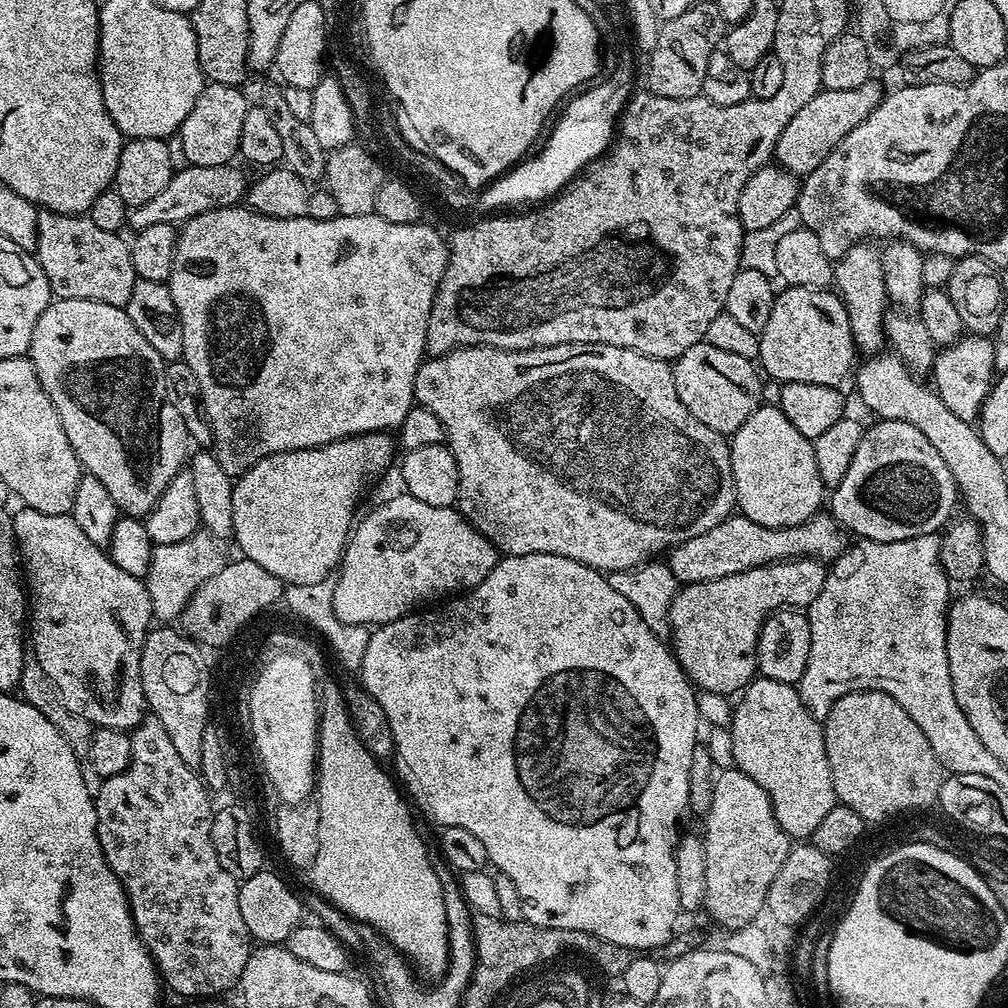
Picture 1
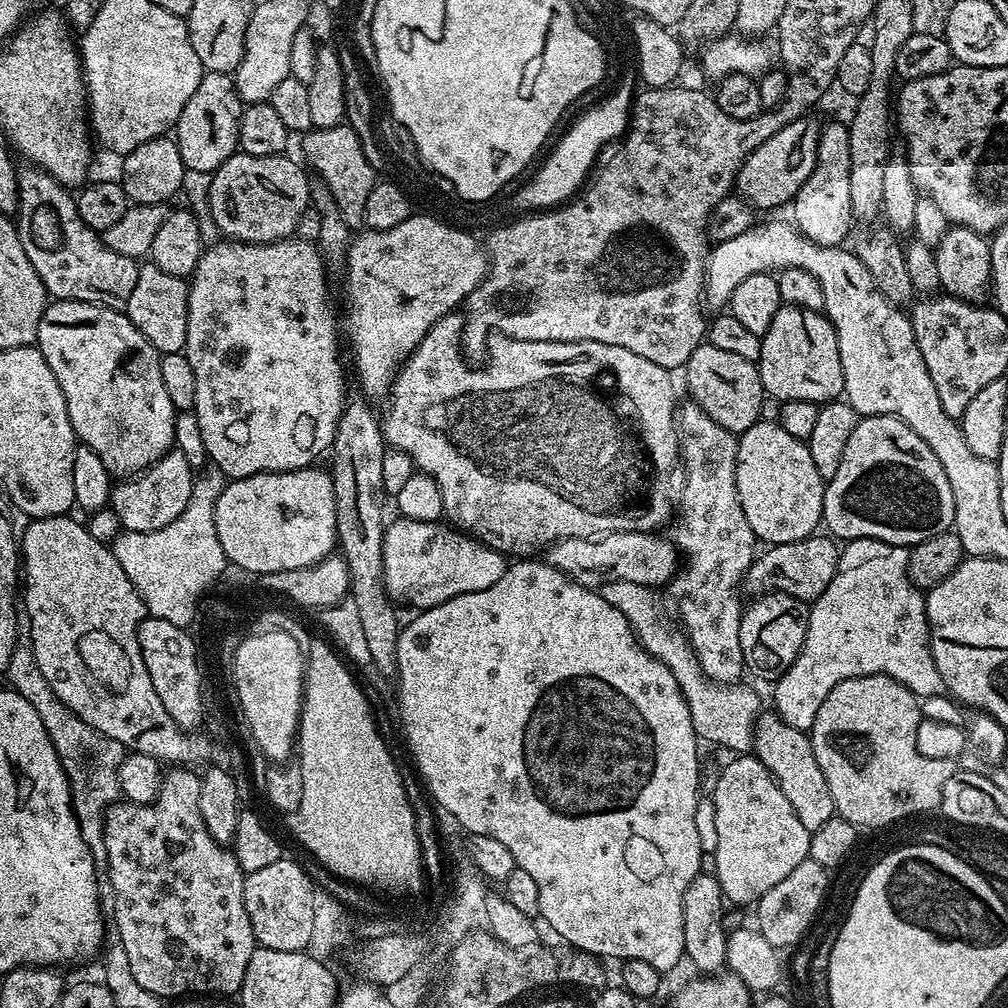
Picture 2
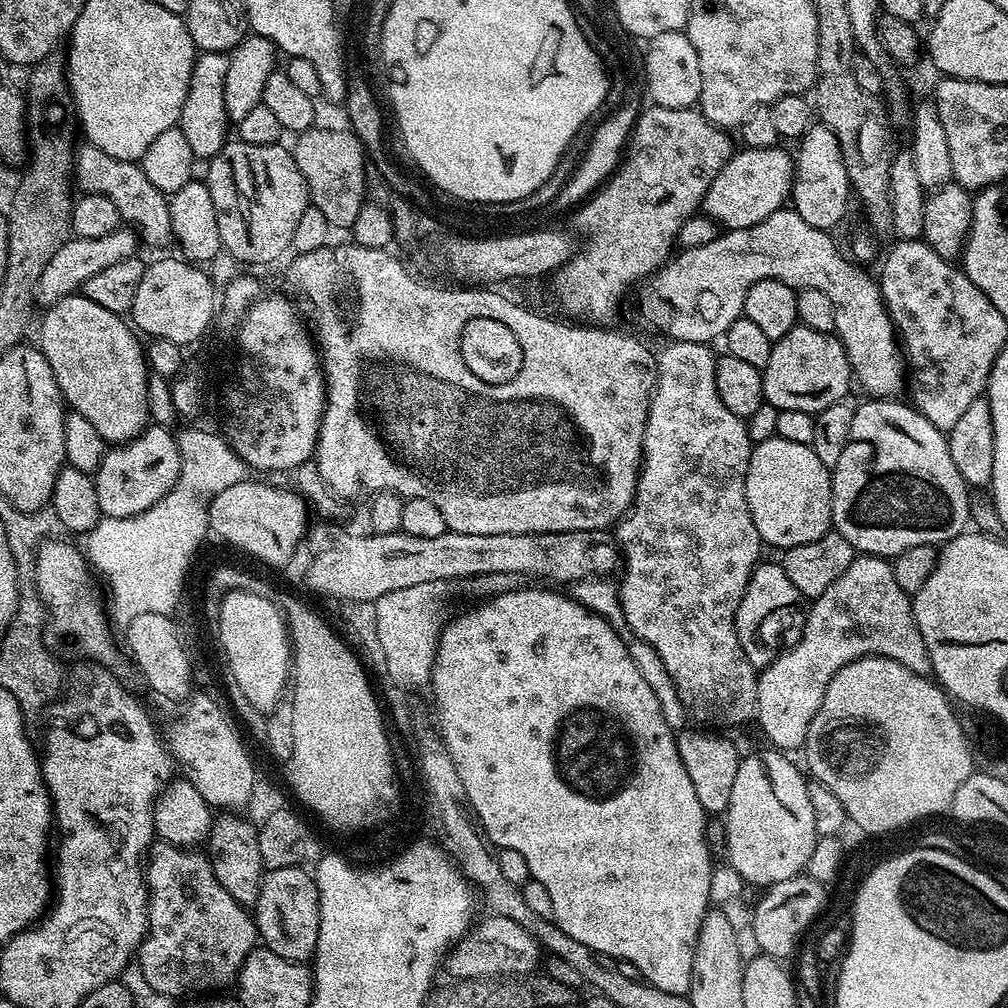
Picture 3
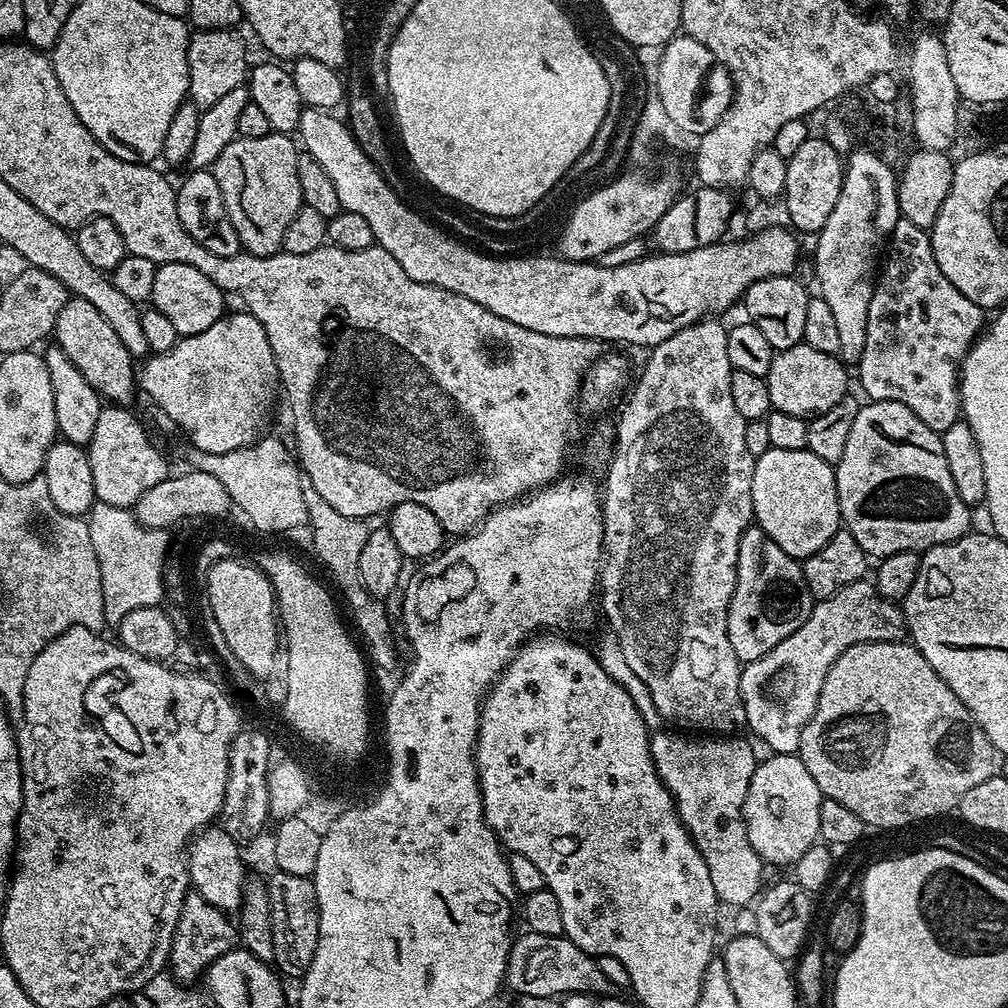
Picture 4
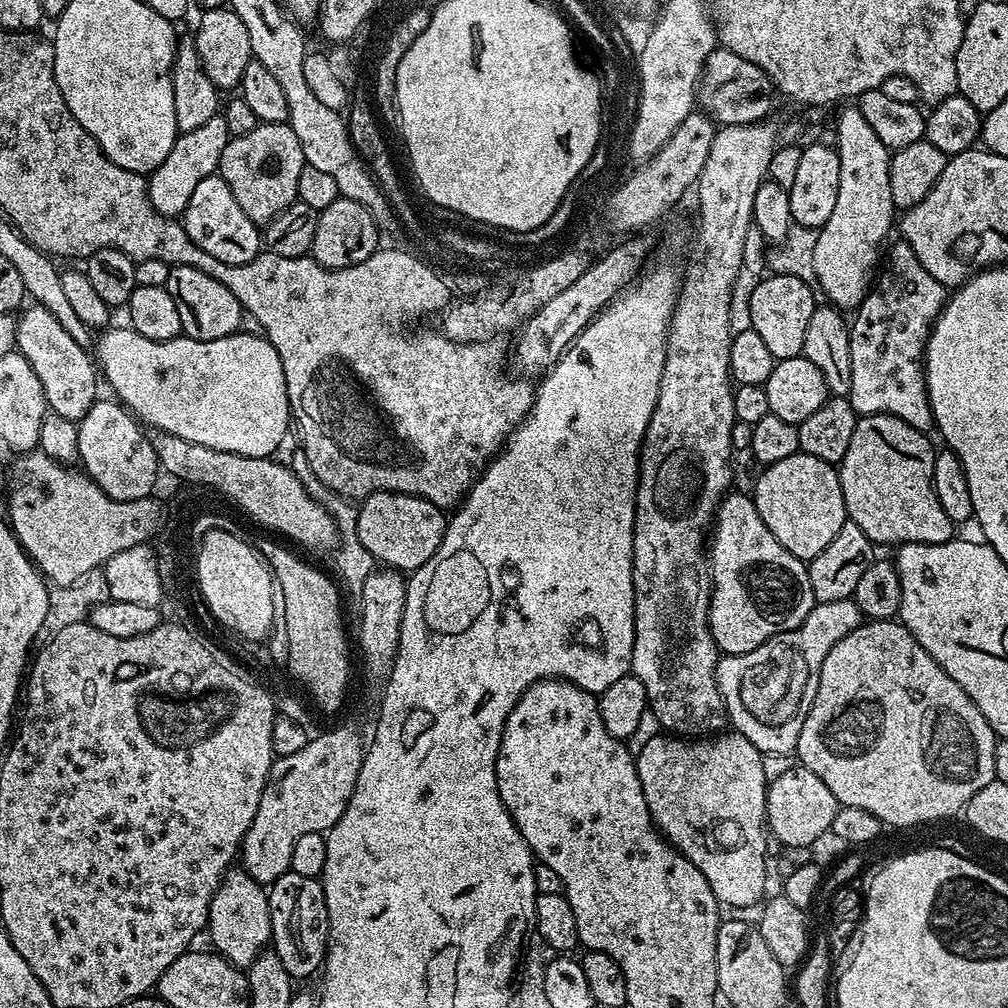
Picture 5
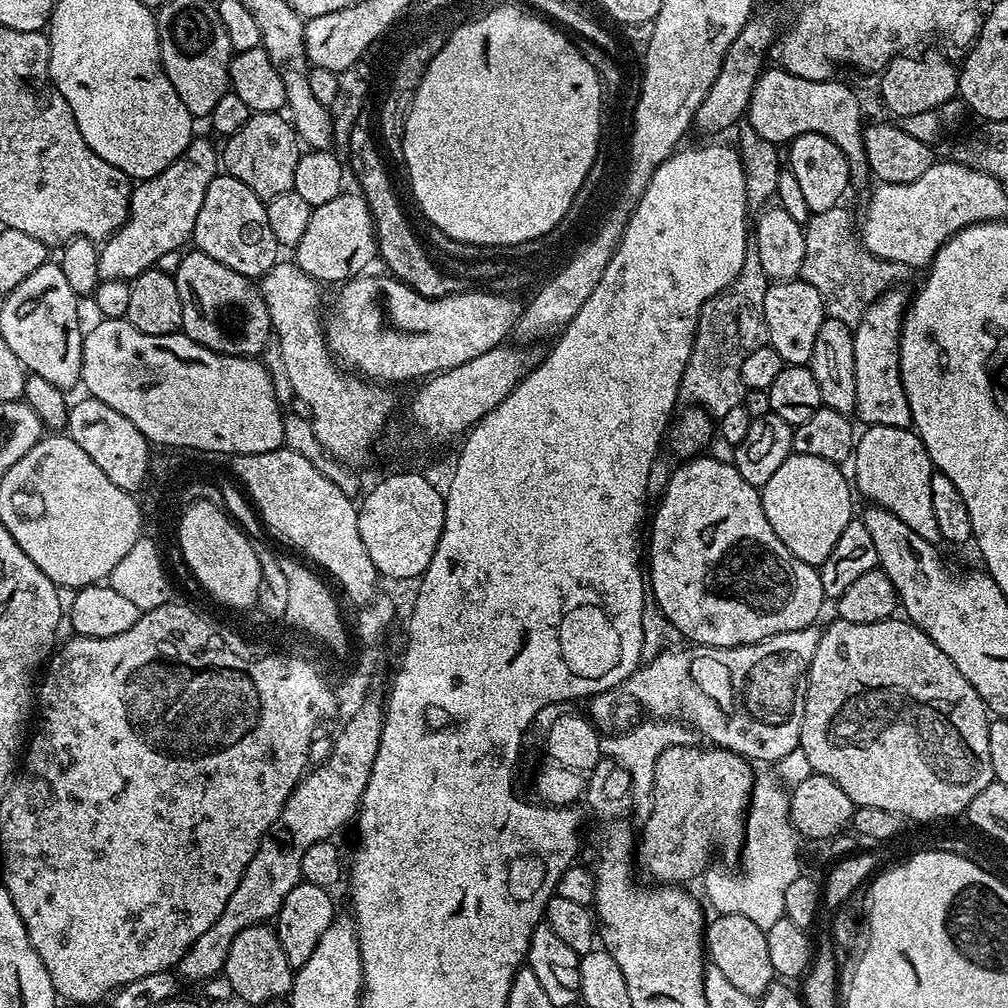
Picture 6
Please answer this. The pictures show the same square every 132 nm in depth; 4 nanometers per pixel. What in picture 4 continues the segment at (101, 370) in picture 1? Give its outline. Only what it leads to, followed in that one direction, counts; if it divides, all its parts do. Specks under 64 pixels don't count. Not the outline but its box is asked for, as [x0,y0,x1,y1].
[54,299,138,406]

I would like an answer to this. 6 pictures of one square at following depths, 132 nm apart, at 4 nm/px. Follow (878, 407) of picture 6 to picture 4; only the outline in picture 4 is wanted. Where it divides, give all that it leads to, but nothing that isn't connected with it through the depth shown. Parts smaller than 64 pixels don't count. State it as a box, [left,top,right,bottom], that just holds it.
[858,218,985,434]

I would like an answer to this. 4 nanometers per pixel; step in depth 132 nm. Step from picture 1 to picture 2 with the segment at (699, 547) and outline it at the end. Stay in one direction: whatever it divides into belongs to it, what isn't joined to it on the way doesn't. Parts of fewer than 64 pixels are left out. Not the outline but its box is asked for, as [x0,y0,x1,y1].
[546,532,678,590]

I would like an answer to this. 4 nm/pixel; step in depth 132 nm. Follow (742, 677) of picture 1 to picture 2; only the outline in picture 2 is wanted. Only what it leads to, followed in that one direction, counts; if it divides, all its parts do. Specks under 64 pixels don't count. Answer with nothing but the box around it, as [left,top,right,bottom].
[742,534,840,602]

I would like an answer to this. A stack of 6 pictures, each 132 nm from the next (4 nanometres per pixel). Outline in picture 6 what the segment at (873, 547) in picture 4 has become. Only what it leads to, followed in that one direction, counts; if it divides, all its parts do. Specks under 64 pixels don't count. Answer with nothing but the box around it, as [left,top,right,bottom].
[854,426,940,545]

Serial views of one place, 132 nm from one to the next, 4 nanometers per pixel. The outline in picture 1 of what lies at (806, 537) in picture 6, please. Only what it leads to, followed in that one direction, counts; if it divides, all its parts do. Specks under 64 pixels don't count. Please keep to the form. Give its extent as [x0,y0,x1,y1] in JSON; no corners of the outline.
[731,406,826,528]

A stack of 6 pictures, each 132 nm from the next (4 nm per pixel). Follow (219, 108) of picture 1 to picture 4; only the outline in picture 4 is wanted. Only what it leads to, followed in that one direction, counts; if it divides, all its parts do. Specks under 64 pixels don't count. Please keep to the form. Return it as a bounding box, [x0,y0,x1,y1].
[187,28,250,110]

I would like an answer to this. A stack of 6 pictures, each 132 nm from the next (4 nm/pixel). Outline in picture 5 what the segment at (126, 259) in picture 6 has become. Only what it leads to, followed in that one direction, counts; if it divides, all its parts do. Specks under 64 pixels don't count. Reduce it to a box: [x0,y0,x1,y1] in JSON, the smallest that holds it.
[147,114,229,217]

